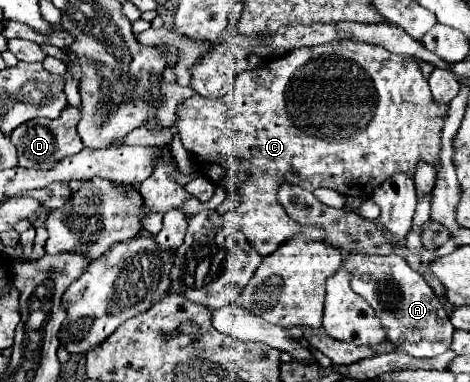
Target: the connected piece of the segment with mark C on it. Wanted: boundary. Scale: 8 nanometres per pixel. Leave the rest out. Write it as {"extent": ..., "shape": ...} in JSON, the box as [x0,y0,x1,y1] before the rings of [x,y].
{"extent":[176,43,448,257],"shape":[[[326,43],[326,45],[316,45],[316,47],[294,49],[294,51],[286,53],[284,57],[280,55],[280,57],[272,57],[268,61],[264,59],[256,69],[240,73],[236,77],[236,81],[234,81],[234,89],[228,95],[224,95],[224,97],[206,99],[206,97],[194,95],[194,97],[186,99],[178,107],[176,129],[178,129],[178,135],[180,135],[180,141],[182,141],[184,149],[194,157],[194,161],[200,167],[206,167],[206,169],[200,169],[202,175],[208,177],[214,185],[226,187],[226,191],[230,195],[238,195],[240,205],[232,211],[234,227],[248,237],[250,245],[262,257],[266,257],[266,255],[274,253],[280,245],[284,245],[286,241],[290,241],[290,239],[294,239],[298,235],[304,235],[310,241],[326,241],[326,231],[322,227],[318,227],[318,225],[300,225],[300,223],[296,223],[294,219],[290,219],[284,213],[284,207],[276,199],[278,187],[282,183],[292,183],[292,185],[298,185],[302,189],[306,189],[306,191],[314,191],[318,187],[328,187],[328,189],[334,189],[334,191],[338,191],[338,193],[342,193],[346,197],[356,197],[356,199],[366,201],[366,199],[372,197],[372,191],[366,191],[366,187],[376,189],[376,187],[380,187],[384,181],[388,181],[396,173],[404,173],[408,177],[414,177],[416,165],[420,161],[430,163],[434,169],[438,167],[438,155],[440,155],[440,149],[442,149],[442,127],[444,127],[446,115],[448,115],[448,105],[446,103],[438,103],[432,97],[428,81],[424,79],[418,63],[412,57],[400,57],[400,55],[394,55],[394,53],[386,53],[384,47],[370,45],[370,43]]]}

